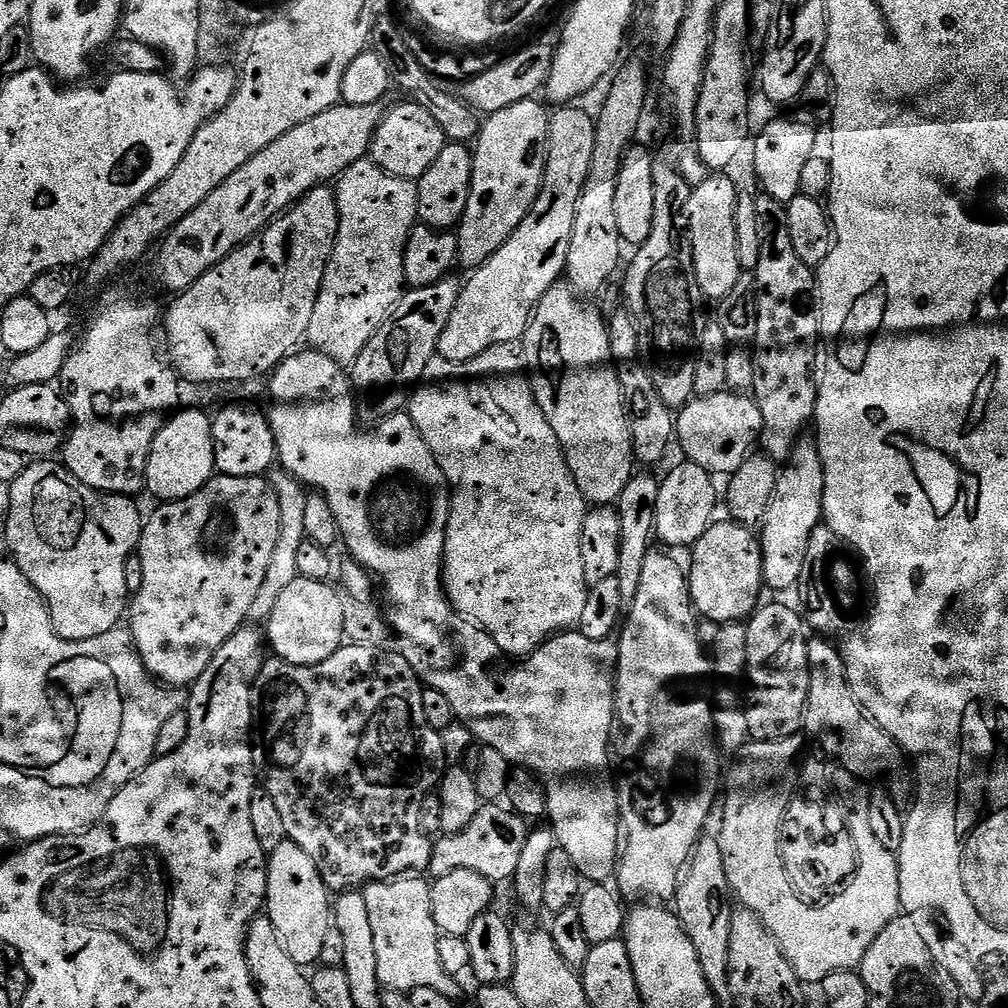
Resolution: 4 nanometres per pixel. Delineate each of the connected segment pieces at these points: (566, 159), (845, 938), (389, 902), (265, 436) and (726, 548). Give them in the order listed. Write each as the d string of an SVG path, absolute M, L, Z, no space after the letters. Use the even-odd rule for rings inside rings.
M560 106L551 113L548 121L548 161L544 167L544 181L540 187L534 206L522 218L518 230L510 234L510 238L486 263L471 273L467 281L463 281L458 304L442 330L442 338L438 349L439 355L452 362L466 362L486 350L499 344L510 344L519 341L536 311L538 302L557 285L556 280L565 275L568 267L568 251L570 250L570 234L574 234L574 210L578 210L578 198L582 194L582 186L586 182L586 174L590 170L590 158L594 155L594 138L596 137L596 121L593 113L583 112L576 106Z
M799 735L787 736L781 740L752 740L740 752L740 761L726 776L726 791L722 796L724 817L720 820L720 849L722 862L726 862L726 878L731 895L743 907L749 908L772 932L772 937L780 944L784 957L796 971L796 977L805 985L819 985L828 975L836 971L859 969L864 960L866 950L890 926L890 922L901 915L900 907L900 861L897 853L886 850L878 838L868 836L864 844L860 844L860 876L852 880L852 888L844 893L835 904L824 909L806 908L794 902L791 889L788 887L786 870L781 868L778 842L782 835L782 822L788 812L788 804L798 788L798 765L801 763L800 751L804 744Z
M405 874L391 880L373 880L363 885L366 910L374 933L374 951L378 957L378 978L381 989L389 992L410 993L419 988L438 990L446 998L459 1001L460 980L442 966L438 955L441 930L430 910L431 883L416 874Z
M228 404L220 413L212 416L212 441L216 472L221 476L264 476L273 471L278 460L274 434L267 415L256 408L247 408L244 404Z
M725 518L721 522L713 522L698 538L698 542L691 545L692 569L687 569L688 592L692 596L692 606L701 617L713 620L713 625L735 624L744 622L756 611L760 600L760 588L765 587L764 582L764 555L760 549L760 541L757 533L753 529L745 528L742 524L737 524L731 519Z

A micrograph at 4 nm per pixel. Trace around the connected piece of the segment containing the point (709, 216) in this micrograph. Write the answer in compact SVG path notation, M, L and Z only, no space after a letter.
M709 174L703 182L695 185L688 199L688 225L692 235L694 266L698 286L709 301L718 302L738 282L742 271L738 262L738 234L734 226L738 184L728 174Z

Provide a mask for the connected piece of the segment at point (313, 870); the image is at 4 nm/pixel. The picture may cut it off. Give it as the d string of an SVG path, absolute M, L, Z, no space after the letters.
M285 839L278 850L268 856L268 899L266 901L266 914L270 922L274 922L274 930L290 958L301 966L315 965L322 954L322 946L326 943L326 930L330 927L330 893L328 887L322 882L318 874L318 866L290 839Z

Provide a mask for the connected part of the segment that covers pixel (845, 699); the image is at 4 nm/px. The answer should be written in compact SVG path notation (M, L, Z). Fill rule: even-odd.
M828 638L808 641L810 690L804 711L804 728L834 759L841 760L845 769L864 768L866 775L880 776L899 762L901 753L892 736L886 734L886 730L882 730L882 726L878 726L858 702L848 681L840 648L832 643Z

